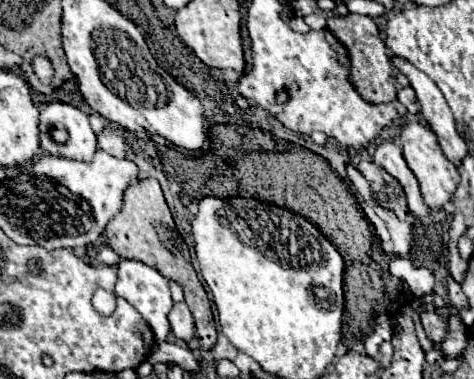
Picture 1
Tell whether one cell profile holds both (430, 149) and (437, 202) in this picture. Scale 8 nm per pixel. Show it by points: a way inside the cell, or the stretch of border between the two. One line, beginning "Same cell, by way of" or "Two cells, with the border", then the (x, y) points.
Same cell, by way of (439, 174), (438, 187)

